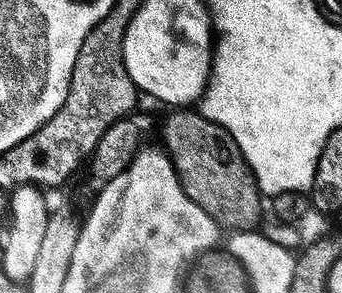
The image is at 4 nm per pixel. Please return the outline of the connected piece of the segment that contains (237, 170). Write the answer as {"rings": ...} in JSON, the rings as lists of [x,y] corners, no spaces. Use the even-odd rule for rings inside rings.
{"rings":[[[173,109],[168,114],[165,127],[169,130],[169,140],[164,150],[173,162],[187,197],[191,197],[191,201],[195,201],[195,205],[199,205],[203,213],[226,232],[252,232],[256,223],[262,222],[263,196],[259,181],[253,176],[248,161],[241,156],[237,142],[196,110]]]}

